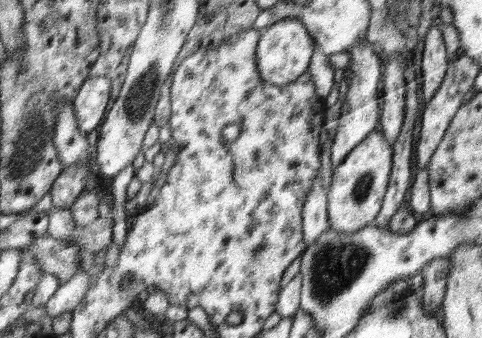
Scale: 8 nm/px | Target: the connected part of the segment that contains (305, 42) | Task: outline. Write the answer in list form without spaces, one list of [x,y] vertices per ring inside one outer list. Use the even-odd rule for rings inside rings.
[[[285,18],[261,30],[261,39],[257,47],[258,68],[261,78],[275,86],[286,86],[298,81],[308,72],[315,51],[313,36],[305,24],[296,18]]]

